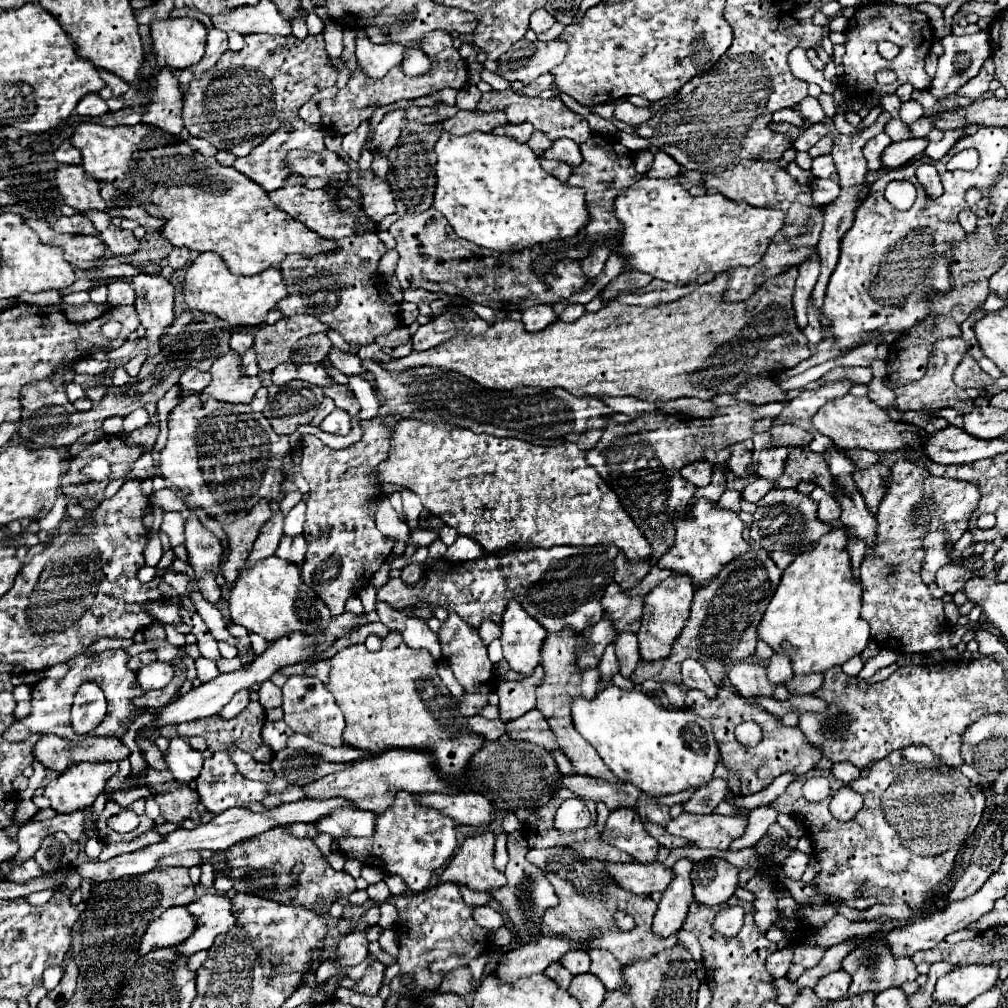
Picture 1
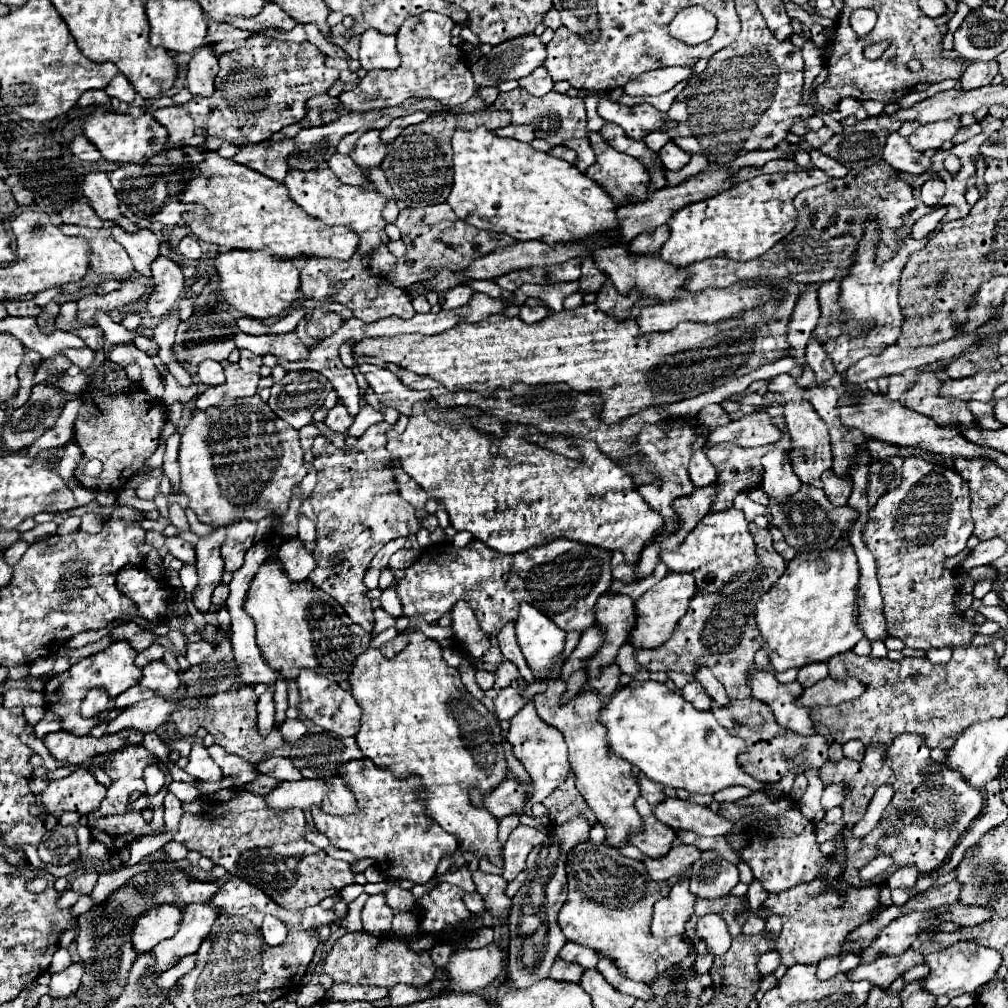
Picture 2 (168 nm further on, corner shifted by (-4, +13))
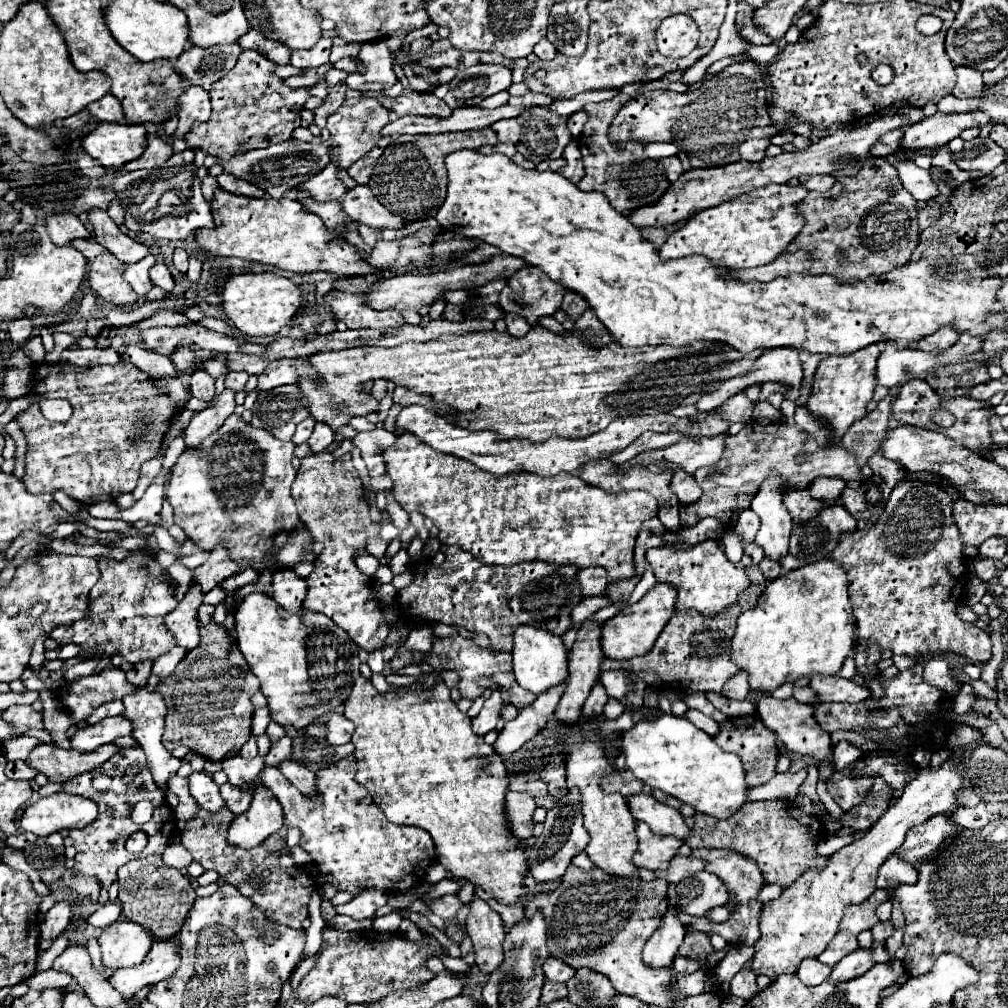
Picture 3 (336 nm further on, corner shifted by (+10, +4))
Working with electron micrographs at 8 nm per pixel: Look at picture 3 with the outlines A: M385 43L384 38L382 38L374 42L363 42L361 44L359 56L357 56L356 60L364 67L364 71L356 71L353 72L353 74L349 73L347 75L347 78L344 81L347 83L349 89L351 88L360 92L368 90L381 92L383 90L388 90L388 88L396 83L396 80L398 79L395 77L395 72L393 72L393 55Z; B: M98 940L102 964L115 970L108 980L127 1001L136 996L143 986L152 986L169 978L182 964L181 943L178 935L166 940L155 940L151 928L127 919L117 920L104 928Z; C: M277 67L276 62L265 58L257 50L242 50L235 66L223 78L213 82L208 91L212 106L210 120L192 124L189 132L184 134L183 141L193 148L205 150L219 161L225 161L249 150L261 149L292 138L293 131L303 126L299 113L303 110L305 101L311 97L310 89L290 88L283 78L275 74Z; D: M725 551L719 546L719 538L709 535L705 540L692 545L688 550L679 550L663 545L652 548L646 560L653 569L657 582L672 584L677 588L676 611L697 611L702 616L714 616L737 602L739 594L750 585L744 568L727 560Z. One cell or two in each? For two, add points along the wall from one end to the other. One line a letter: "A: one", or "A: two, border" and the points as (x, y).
A: one
B: two, border (155, 940), (147, 955), (139, 963), (118, 967), (115, 970)
C: one
D: one

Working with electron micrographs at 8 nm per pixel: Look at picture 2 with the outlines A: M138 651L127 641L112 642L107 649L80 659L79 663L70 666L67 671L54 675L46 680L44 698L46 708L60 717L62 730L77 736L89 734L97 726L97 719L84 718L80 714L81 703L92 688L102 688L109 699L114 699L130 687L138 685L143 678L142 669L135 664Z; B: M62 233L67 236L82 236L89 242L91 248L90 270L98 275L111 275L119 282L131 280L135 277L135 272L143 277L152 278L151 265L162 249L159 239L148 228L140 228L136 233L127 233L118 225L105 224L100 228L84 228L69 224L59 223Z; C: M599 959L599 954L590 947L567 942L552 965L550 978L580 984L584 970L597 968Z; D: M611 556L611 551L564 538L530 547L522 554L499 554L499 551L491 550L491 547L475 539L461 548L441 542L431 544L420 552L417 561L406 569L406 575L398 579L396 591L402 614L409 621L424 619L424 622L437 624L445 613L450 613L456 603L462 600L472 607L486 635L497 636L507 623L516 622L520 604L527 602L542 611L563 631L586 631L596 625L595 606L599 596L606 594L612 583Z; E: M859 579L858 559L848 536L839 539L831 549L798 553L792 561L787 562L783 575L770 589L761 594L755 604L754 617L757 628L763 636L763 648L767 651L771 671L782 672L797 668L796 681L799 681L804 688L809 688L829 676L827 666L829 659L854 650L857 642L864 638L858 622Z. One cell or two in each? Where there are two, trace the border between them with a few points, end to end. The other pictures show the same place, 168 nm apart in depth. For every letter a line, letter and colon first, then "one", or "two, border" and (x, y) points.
A: one
B: two, border (111, 224), (112, 237), (126, 252), (135, 271)
C: two, border (558, 958), (568, 962), (575, 962), (584, 969)
D: one
E: two, border (826, 663), (822, 661), (810, 662), (797, 669)

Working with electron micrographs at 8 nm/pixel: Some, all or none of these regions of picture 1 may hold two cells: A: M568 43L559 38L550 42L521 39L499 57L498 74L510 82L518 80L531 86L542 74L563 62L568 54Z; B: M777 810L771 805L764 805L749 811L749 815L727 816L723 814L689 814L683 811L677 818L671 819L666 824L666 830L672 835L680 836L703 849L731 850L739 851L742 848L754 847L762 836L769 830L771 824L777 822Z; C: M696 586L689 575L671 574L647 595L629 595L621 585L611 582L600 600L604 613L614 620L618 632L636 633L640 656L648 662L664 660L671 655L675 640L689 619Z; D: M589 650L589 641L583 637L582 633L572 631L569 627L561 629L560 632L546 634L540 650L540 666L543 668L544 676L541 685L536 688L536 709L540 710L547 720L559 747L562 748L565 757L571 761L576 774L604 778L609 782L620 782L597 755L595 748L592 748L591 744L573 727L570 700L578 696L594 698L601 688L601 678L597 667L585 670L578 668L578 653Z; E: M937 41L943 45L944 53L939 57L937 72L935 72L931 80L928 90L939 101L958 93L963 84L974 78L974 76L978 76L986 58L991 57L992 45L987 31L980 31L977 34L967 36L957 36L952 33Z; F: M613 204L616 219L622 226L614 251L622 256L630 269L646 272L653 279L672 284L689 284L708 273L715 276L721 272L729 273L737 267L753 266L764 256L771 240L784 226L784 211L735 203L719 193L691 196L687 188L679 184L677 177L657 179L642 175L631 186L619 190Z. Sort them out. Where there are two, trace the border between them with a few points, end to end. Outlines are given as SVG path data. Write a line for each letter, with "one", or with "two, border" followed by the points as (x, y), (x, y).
A: one
B: two, border (748, 815), (748, 822), (744, 831), (730, 847)
C: two, border (644, 595), (640, 625), (636, 632)
D: one
E: one
F: one

